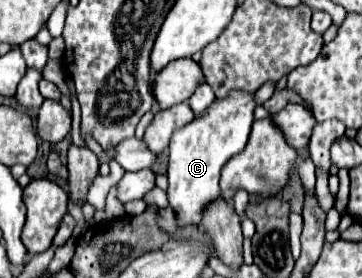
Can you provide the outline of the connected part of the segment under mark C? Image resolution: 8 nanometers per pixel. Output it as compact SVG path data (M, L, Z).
M230 91L228 99L212 103L202 117L196 117L186 127L176 129L170 139L170 163L168 163L168 201L178 215L180 225L200 225L202 209L220 197L220 171L228 159L238 155L248 141L254 121L256 99L248 91Z

